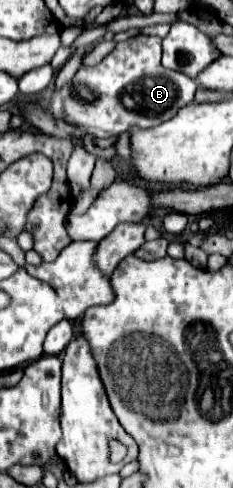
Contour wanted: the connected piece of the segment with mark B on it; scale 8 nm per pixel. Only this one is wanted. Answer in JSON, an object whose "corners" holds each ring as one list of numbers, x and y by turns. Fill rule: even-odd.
{"corners":[[140,33,118,43,98,65,80,67,74,79,52,95,48,109,54,117,80,127,94,137,116,137,134,125,144,129,156,127,188,105,198,89,196,81,188,79,188,75,162,67,160,53,160,37]]}

